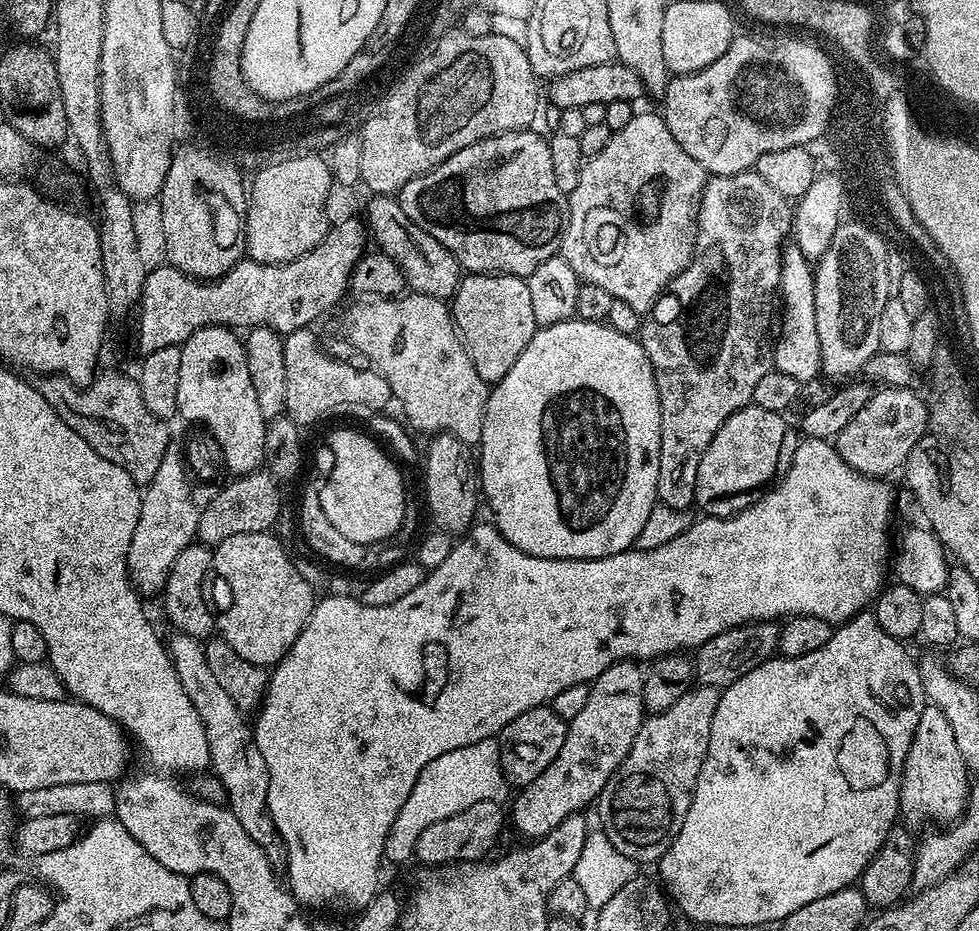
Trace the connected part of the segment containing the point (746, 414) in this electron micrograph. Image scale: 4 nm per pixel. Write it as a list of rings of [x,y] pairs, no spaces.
[[[748,404],[739,408],[722,426],[718,426],[718,434],[710,438],[710,446],[706,446],[706,454],[702,454],[702,462],[698,462],[698,478],[696,479],[695,507],[701,508],[704,516],[733,516],[751,506],[753,499],[765,490],[771,490],[779,484],[786,470],[790,470],[790,462],[794,462],[794,450],[798,443],[798,432],[788,425],[789,417],[783,412],[762,410],[762,406]]]

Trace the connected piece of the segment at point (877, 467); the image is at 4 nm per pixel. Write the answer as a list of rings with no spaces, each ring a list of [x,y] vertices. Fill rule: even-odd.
[[[884,386],[873,391],[870,402],[866,402],[866,406],[862,406],[862,410],[858,410],[858,414],[854,414],[854,419],[835,436],[834,447],[842,458],[842,462],[846,462],[857,472],[877,478],[888,478],[888,475],[895,468],[896,471],[903,469],[910,450],[914,450],[914,446],[925,436],[929,428],[928,406],[925,397],[921,393],[919,396],[916,390],[912,388],[889,388]]]

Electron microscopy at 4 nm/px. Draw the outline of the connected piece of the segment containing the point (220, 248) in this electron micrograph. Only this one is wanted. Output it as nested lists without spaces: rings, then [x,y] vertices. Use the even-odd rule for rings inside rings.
[[[185,151],[180,155],[172,170],[167,171],[166,178],[160,187],[160,232],[164,235],[164,252],[168,255],[167,263],[173,268],[182,270],[195,280],[216,280],[226,274],[245,255],[246,248],[242,237],[246,232],[249,193],[246,184],[240,181],[242,172],[224,156],[197,154],[196,151]]]

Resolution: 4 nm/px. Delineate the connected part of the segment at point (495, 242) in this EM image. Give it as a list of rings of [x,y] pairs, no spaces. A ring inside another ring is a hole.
[[[533,130],[503,132],[482,138],[446,158],[437,168],[406,182],[398,193],[402,214],[430,238],[438,238],[468,274],[527,277],[546,258],[557,255],[566,223],[568,196],[554,182],[554,165],[547,139]]]

